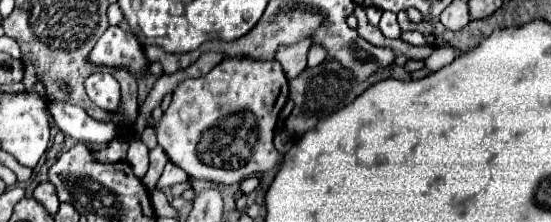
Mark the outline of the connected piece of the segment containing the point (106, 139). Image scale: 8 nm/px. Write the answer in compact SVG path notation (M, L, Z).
M52 101L48 103L48 111L56 127L62 129L66 135L74 137L76 141L88 145L100 145L100 143L109 143L116 137L116 125L108 121L96 121L76 105Z

